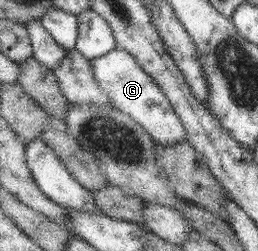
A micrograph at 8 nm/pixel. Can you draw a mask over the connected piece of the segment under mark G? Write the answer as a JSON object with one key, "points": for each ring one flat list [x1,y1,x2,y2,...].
{"points":[[114,48,102,57,90,59,94,77,100,89,108,94,112,105,126,112,132,120,143,127,158,146,172,146,186,139,184,126,162,93,158,84,138,65,138,62,123,49]]}

